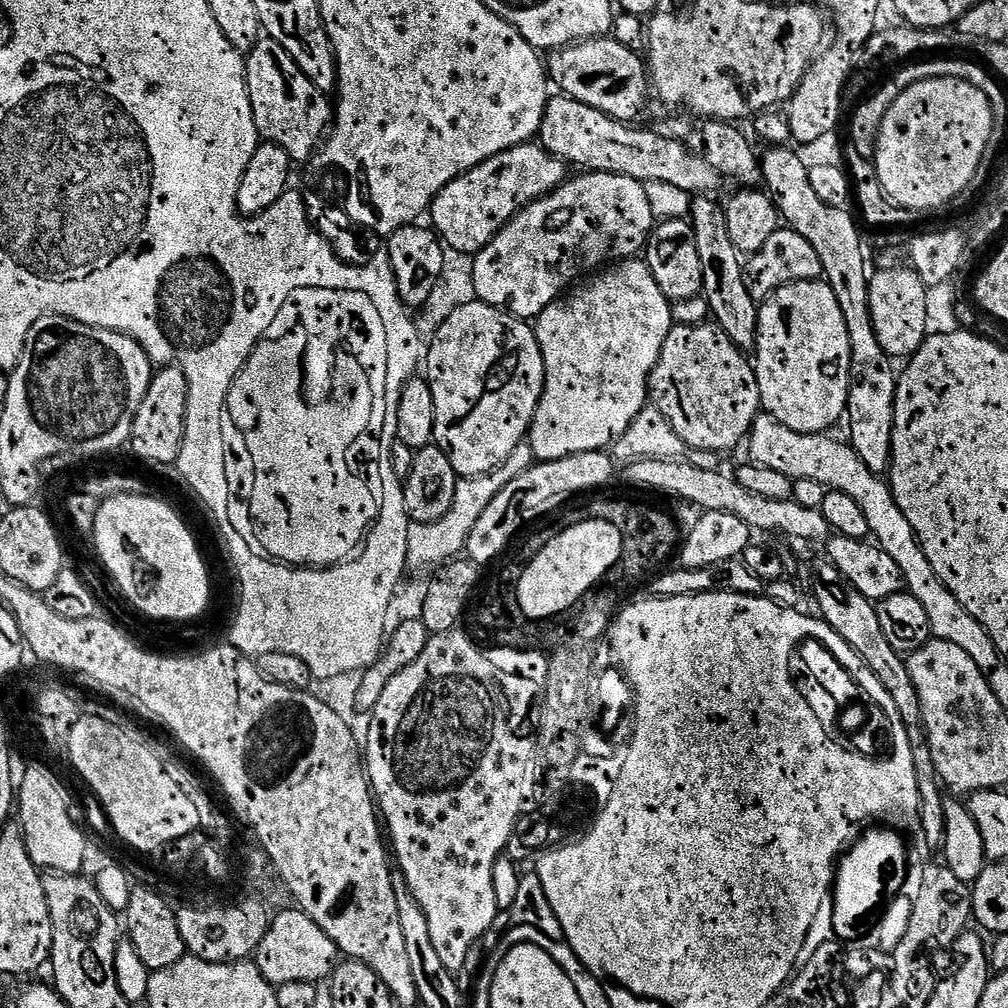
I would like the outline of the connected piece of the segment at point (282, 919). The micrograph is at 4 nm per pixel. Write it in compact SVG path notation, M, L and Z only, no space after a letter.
M280 912L271 917L268 933L258 946L254 962L273 986L286 982L316 984L331 977L332 970L338 963L338 949L334 941L305 912Z

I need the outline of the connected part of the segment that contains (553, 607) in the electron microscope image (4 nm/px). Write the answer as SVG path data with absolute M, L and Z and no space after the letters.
M580 524L580 528L561 527L559 531L515 581L520 588L520 600L524 600L522 608L528 608L532 616L575 609L584 588L588 588L588 584L616 560L616 552L620 552L620 536L616 536L616 531L608 528L608 524Z

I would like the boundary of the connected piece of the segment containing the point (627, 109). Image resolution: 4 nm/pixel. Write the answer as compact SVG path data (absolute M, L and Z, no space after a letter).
M612 39L581 40L559 53L563 91L575 100L590 102L593 108L607 112L613 120L636 122L648 108L650 69L641 53L639 56L634 49Z

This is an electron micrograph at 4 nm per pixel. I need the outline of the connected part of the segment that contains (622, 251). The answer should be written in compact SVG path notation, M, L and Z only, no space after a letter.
M584 170L581 172L584 172L581 176L576 176L573 180L572 177L565 179L564 183L560 187L555 188L553 192L548 193L546 196L541 196L540 199L523 208L482 251L475 253L475 260L473 262L474 286L477 287L479 299L483 300L485 304L495 304L497 306L512 304L512 308L510 307L511 315L528 322L540 316L542 310L546 310L555 300L559 300L561 296L565 295L575 285L572 284L575 280L581 279L580 281L583 281L589 274L603 269L613 262L633 259L637 254L645 251L646 245L649 243L654 231L654 217L652 215L651 200L648 197L647 187L641 181L635 180L630 176L623 176L617 172L601 172L599 170Z

